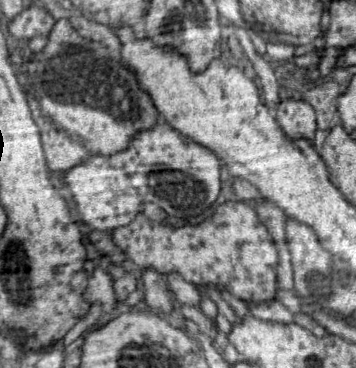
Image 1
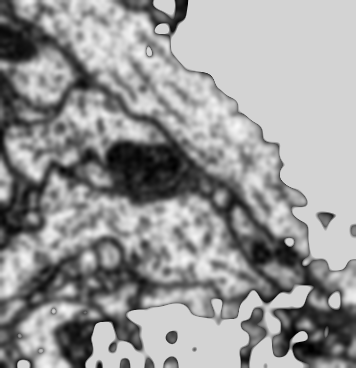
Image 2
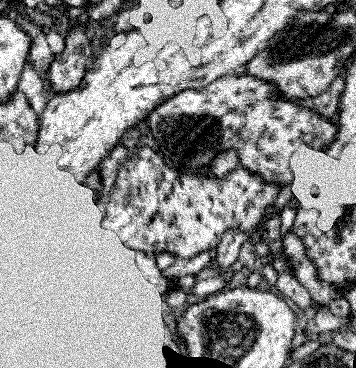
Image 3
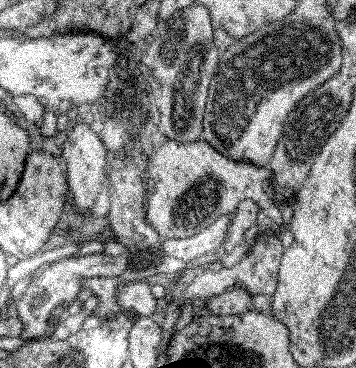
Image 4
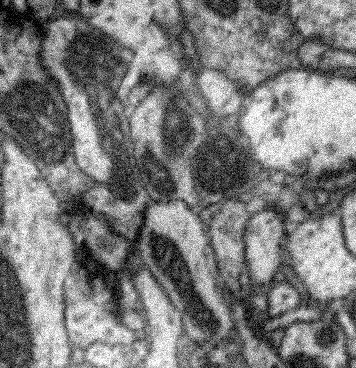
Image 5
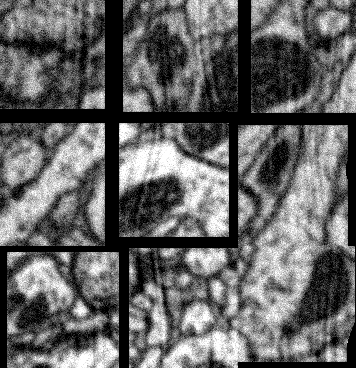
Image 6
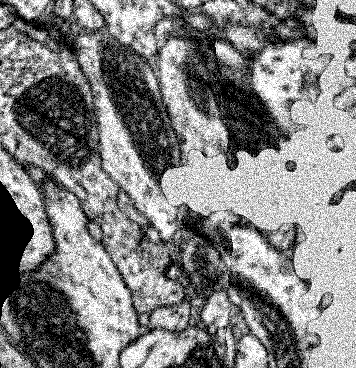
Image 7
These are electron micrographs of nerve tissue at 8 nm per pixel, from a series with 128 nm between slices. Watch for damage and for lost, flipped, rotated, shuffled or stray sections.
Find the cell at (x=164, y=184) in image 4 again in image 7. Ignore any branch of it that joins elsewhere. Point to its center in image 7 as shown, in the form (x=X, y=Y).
(x=299, y=343)

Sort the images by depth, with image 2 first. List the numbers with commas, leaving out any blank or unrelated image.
2, 3, 1, 6, 4, 5, 7

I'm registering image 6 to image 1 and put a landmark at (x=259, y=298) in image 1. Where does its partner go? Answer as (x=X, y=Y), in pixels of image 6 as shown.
(x=100, y=312)

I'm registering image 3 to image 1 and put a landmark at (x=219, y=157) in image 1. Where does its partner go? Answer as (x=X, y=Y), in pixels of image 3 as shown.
(x=144, y=104)

